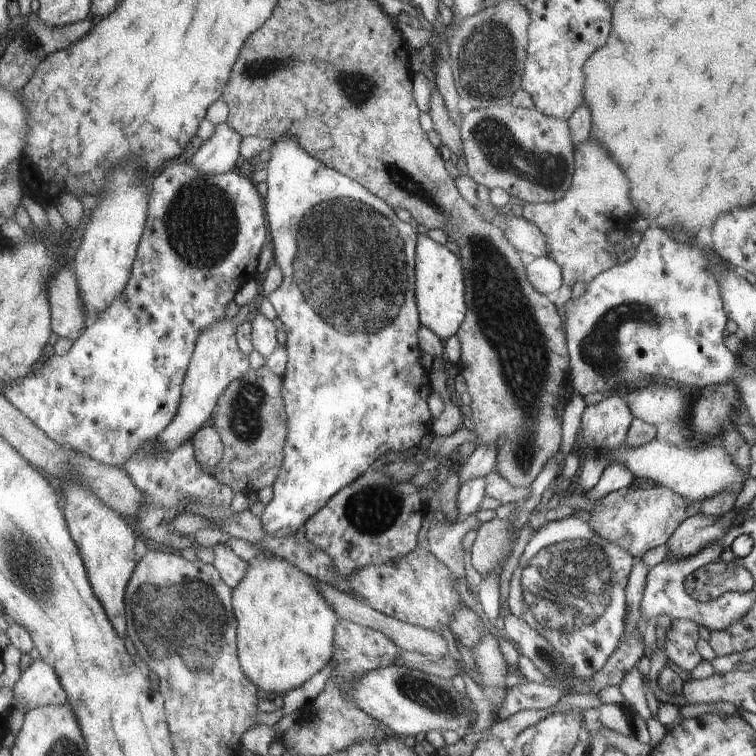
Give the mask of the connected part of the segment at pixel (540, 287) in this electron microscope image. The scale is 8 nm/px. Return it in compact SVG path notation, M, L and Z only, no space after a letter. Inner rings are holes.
M547 256L543 258L533 258L527 266L525 266L527 278L531 282L531 286L545 296L555 296L555 292L563 286L561 282L561 268Z

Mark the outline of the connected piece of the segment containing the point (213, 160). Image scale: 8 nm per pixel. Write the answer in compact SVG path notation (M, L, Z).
M225 120L217 126L215 136L205 142L189 162L207 174L229 174L243 156L243 140L245 136Z

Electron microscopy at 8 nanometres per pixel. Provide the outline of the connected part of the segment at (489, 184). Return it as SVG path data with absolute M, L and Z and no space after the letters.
M507 104L467 112L461 128L469 176L485 188L503 188L523 204L549 204L561 200L571 186L575 144L567 120L545 116L535 108L525 110Z

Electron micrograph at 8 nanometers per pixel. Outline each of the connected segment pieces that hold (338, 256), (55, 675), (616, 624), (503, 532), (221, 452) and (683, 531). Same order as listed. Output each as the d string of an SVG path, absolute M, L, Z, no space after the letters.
M283 134L275 140L271 140L273 146L269 148L271 158L269 158L269 192L265 198L265 208L269 214L269 226L271 226L271 236L273 236L273 262L277 262L281 268L285 268L285 284L273 292L267 294L265 298L269 300L269 304L273 306L277 318L283 324L283 332L287 336L287 370L283 374L283 382L285 382L285 406L289 412L289 440L285 446L285 464L281 468L281 474L277 478L275 486L275 498L273 502L267 506L263 518L263 526L267 530L267 534L275 534L275 536L295 536L295 532L301 526L307 526L307 522L321 512L331 498L341 492L345 486L353 484L355 480L359 480L361 476L365 476L369 470L377 468L381 464L381 458L389 452L405 452L411 446L419 446L423 442L423 438L431 432L431 424L433 424L433 416L429 412L429 396L433 394L433 382L429 378L429 372L423 368L419 356L421 356L421 340L419 340L419 330L423 326L421 322L421 308L419 308L419 278L417 278L417 248L419 248L419 234L413 224L401 222L397 218L397 210L393 206L389 206L383 198L379 198L377 194L373 194L369 188L365 188L363 184L359 184L357 180L353 180L351 176L345 176L343 172L327 166L323 160L319 160L317 156L313 156L303 144L301 140L297 140L293 134Z
M45 658L33 660L27 670L17 680L15 688L15 706L23 712L45 706L63 706L69 702L69 692L63 686L63 680L53 664Z
M567 516L559 522L543 524L541 530L527 542L517 568L513 570L509 602L511 612L525 620L535 632L539 632L555 650L559 664L565 668L565 676L569 678L583 678L589 680L595 672L603 668L609 656L617 650L617 644L625 630L627 614L627 600L625 600L625 586L629 582L629 574L635 560L633 556L601 536L593 532L593 528L581 522L575 516Z
M495 518L479 528L475 546L471 548L471 562L475 570L485 578L491 574L501 574L509 556L513 554L513 544L517 542L519 528L513 526L513 518Z
M205 424L195 434L195 448L197 448L197 460L205 468L205 472L211 472L225 460L225 442L219 430L213 424Z
M733 510L719 518L705 516L701 512L695 516L689 516L689 520L685 520L673 532L673 536L665 542L665 546L669 546L669 552L665 558L681 560L681 558L697 554L707 544L723 538L735 518L737 518L737 514Z

